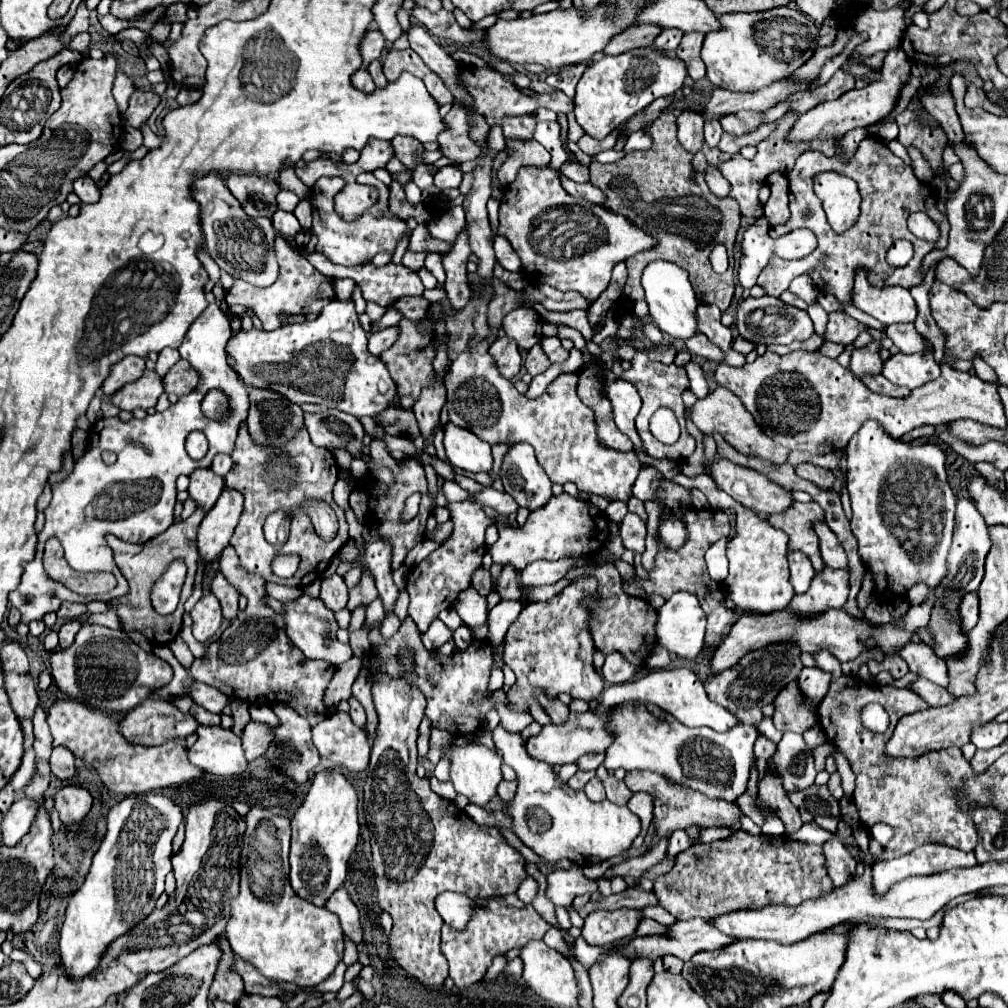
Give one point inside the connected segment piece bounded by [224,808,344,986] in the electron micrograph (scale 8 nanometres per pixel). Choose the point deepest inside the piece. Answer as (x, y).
(287, 939)

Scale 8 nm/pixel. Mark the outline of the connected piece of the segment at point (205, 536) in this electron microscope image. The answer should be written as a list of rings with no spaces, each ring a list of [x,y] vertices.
[[[224,490],[214,508],[206,512],[196,536],[198,556],[204,562],[204,568],[212,564],[220,556],[220,552],[228,546],[232,530],[236,528],[236,522],[240,518],[242,504],[244,498],[240,492]]]

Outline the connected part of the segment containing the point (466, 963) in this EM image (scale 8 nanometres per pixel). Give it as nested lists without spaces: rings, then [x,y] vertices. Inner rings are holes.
[[[488,898],[488,906],[476,908],[464,930],[454,930],[448,924],[442,928],[442,952],[450,964],[450,978],[458,988],[468,988],[484,978],[494,956],[504,954],[510,948],[522,948],[530,940],[542,940],[548,930],[550,924],[544,922],[532,906],[516,910],[512,906],[500,906],[494,898]]]

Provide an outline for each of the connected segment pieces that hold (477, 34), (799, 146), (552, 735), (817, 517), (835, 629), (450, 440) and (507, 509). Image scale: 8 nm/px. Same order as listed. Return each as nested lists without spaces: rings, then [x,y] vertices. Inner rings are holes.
[[[414,8],[414,18],[426,26],[426,30],[436,36],[436,38],[446,38],[456,44],[468,46],[472,42],[482,42],[486,30],[472,30],[472,28],[462,28],[452,12],[440,10],[436,14],[430,14],[430,10],[424,8]]]
[[[786,114],[780,118],[776,130],[764,138],[756,148],[758,148],[758,154],[752,158],[752,160],[744,160],[740,154],[734,154],[728,162],[722,162],[718,166],[718,170],[722,172],[722,176],[730,182],[732,190],[730,190],[730,198],[734,198],[740,206],[740,214],[744,218],[760,218],[762,216],[762,202],[758,200],[758,190],[762,184],[766,184],[766,178],[772,174],[772,172],[780,172],[784,176],[790,174],[790,170],[794,168],[794,162],[796,158],[806,152],[806,150],[818,150],[826,156],[834,156],[836,154],[836,140],[808,140],[808,142],[798,142],[798,140],[788,140],[788,132],[792,130],[794,122],[798,120],[798,114]]]
[[[592,710],[582,712],[582,714],[570,712],[570,716],[564,724],[560,724],[560,726],[546,724],[546,726],[542,726],[542,734],[528,738],[528,742],[526,742],[528,752],[534,758],[548,762],[550,766],[562,766],[568,762],[576,762],[580,756],[584,756],[588,752],[604,752],[614,740],[614,734],[606,728],[606,720],[608,718],[596,716]]]
[[[794,502],[792,510],[786,510],[780,514],[770,514],[768,522],[774,528],[784,530],[790,536],[790,542],[788,542],[790,550],[798,550],[798,552],[806,554],[816,572],[822,572],[826,568],[826,564],[820,556],[818,536],[814,532],[814,524],[824,522],[824,510],[816,502],[808,502],[808,504]]]
[[[778,610],[778,612],[770,612],[770,614],[742,612],[742,616],[730,628],[728,636],[714,650],[712,660],[710,660],[710,670],[712,670],[712,674],[728,670],[728,668],[736,666],[736,662],[744,654],[748,654],[748,652],[752,652],[756,648],[764,648],[764,646],[768,646],[772,642],[780,642],[780,640],[794,640],[802,648],[802,652],[808,652],[808,654],[816,654],[820,650],[828,650],[840,662],[848,662],[848,660],[854,660],[860,652],[866,650],[864,642],[858,642],[858,640],[866,640],[870,634],[876,638],[876,642],[880,644],[880,648],[884,652],[890,652],[894,648],[900,650],[904,644],[910,642],[910,638],[916,636],[916,632],[906,634],[904,630],[900,630],[896,626],[896,622],[890,622],[890,624],[880,626],[880,628],[872,628],[872,626],[868,626],[866,620],[852,618],[844,610],[824,612],[824,614],[814,616],[814,618],[800,618],[800,616],[792,614],[790,610]]]
[[[452,422],[444,428],[444,446],[446,458],[454,468],[462,468],[468,472],[492,472],[492,454],[490,444],[480,440],[466,428],[452,426]]]
[[[484,488],[480,494],[474,496],[476,502],[452,502],[448,506],[450,514],[452,514],[452,522],[454,522],[454,532],[450,536],[450,540],[446,544],[442,544],[436,552],[432,552],[424,562],[420,562],[416,568],[412,568],[412,572],[408,574],[408,594],[410,594],[410,606],[408,606],[408,614],[410,618],[416,622],[418,630],[424,634],[428,630],[428,626],[432,624],[432,620],[440,614],[440,610],[454,606],[456,596],[460,594],[460,590],[466,590],[470,586],[470,578],[472,572],[476,568],[480,568],[482,564],[482,556],[486,552],[486,544],[484,544],[484,530],[494,524],[494,520],[490,520],[484,510],[482,504],[492,506],[494,510],[498,510],[500,514],[508,516],[512,512],[518,510],[518,504],[512,500],[510,494],[506,492],[498,492],[494,488]]]

